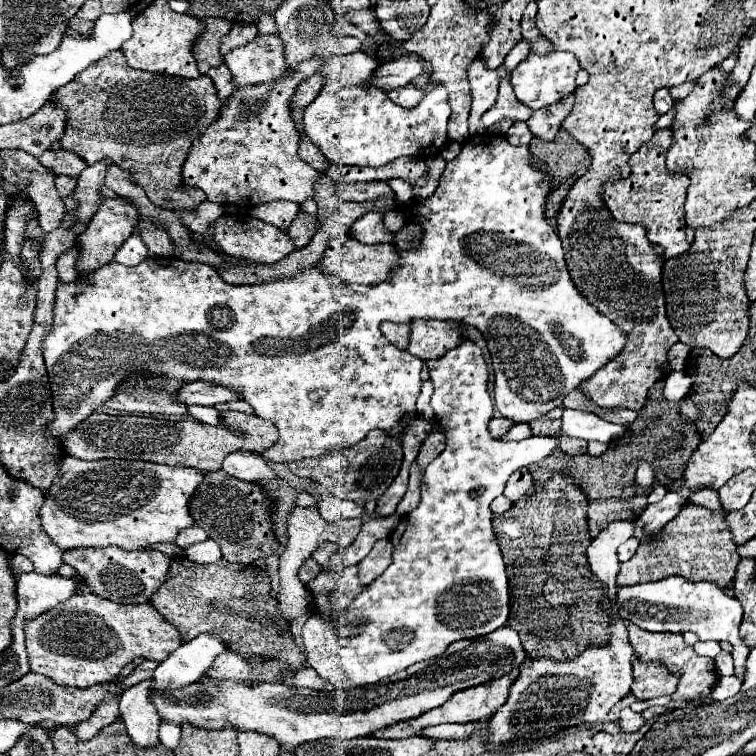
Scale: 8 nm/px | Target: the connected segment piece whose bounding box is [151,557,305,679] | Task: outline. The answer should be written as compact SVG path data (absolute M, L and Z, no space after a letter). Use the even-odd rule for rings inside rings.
M175 557L171 561L171 573L169 573L167 581L155 591L155 595L151 597L151 603L165 619L169 619L181 631L183 641L191 641L199 633L207 633L207 631L217 633L229 651L239 653L243 657L253 657L253 655L281 657L283 661L287 661L291 665L291 671L287 675L287 679L289 679L295 671L303 669L305 655L299 651L299 647L295 647L291 633L285 631L285 623L283 623L283 619L277 611L277 603L269 595L269 591L271 591L269 577L263 577L263 573L259 573L259 569L255 565L235 565L225 559L219 559L217 563L211 563L211 565L197 565L197 563L189 561L187 557Z

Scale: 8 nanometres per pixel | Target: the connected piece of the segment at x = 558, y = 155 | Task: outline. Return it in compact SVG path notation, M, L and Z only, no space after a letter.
M561 129L559 135L555 137L555 143L539 141L537 137L533 137L529 149L531 149L531 161L533 161L533 165L535 165L537 169L543 169L543 173L549 175L551 193L549 193L549 197L547 197L545 217L547 217L549 225L553 225L553 229L555 229L555 225L557 225L555 217L557 217L557 213L559 213L559 209L561 209L561 205L563 205L563 201L565 201L565 197L567 197L571 185L573 185L573 183L587 171L587 167L591 165L591 157L589 157L589 153L587 153L573 137L569 137L569 133L563 131L563 129Z

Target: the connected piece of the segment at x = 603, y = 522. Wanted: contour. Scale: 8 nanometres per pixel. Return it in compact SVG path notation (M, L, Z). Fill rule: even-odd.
M661 379L659 383L655 383L649 389L647 403L639 411L639 417L627 427L627 433L623 433L623 437L611 441L609 449L601 457L593 457L589 453L575 455L575 457L569 457L567 453L563 453L563 455L551 453L551 457L545 457L543 461L539 461L539 465L531 465L529 471L537 485L547 483L551 479L551 475L557 471L569 471L575 477L575 481L581 485L581 489L587 493L589 531L593 537L597 537L597 533L603 531L609 523L633 521L645 511L649 489L643 489L635 483L635 471L643 461L649 461L655 467L655 483L669 487L675 479L683 477L683 469L687 467L691 453L697 449L699 439L701 439L701 435L695 427L695 421L683 421L679 417L679 405L663 405L663 379ZM655 409L659 409L659 413L663 413L663 417L659 417L659 421L651 421L651 425L645 425L647 417L651 417L651 413L655 413ZM625 487L635 487L635 497L629 501L621 499L621 491Z

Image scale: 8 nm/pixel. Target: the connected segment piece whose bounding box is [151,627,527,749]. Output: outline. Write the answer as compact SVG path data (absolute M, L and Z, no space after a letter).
M501 627L495 633L489 633L487 637L457 641L449 645L441 657L411 665L411 669L403 669L375 685L359 687L345 693L333 695L333 691L325 693L311 689L295 689L287 683L261 683L251 687L223 679L207 679L169 693L153 691L151 701L155 703L161 719L173 721L177 725L189 721L205 729L223 729L231 723L241 731L267 733L269 737L277 739L281 747L289 745L289 749L293 749L301 743L325 737L355 739L391 727L399 721L415 719L443 705L457 691L511 673L525 659L527 655L515 629Z

